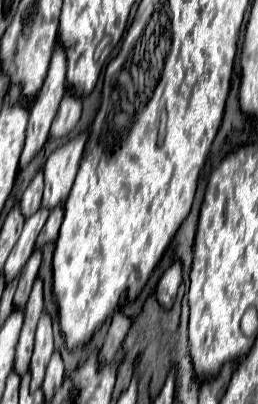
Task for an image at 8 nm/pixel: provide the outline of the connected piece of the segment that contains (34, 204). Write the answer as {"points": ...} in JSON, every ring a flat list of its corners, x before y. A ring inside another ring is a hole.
{"points":[[38,171,38,175,32,179,28,189,24,191,24,197,22,197,22,203,20,203,20,209,22,209,24,217,30,217,40,209,42,189,44,189,44,179,42,179,42,171]]}

